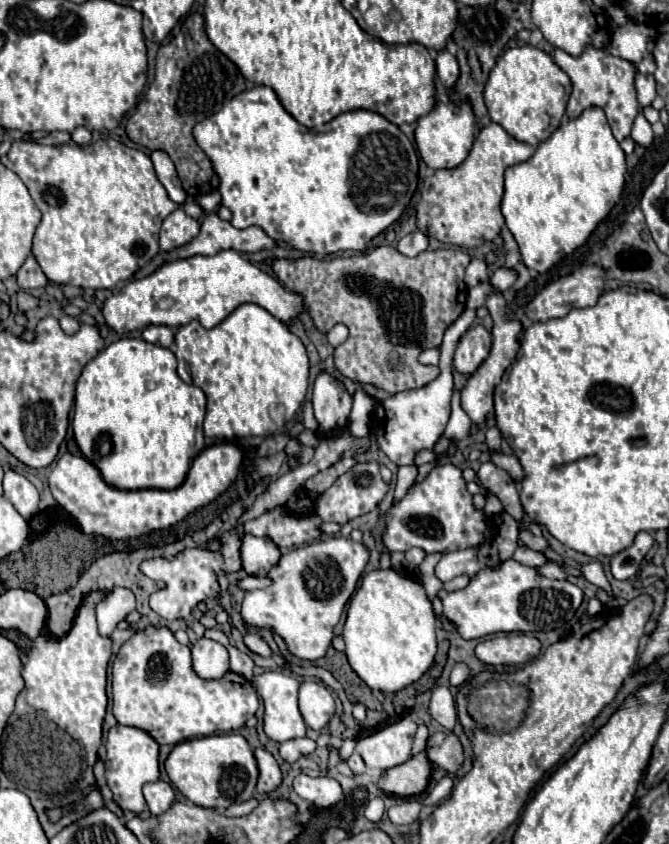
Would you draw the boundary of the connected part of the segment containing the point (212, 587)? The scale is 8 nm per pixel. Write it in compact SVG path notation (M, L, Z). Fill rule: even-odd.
M238 528L227 531L218 537L220 542L220 550L218 552L210 552L204 548L192 548L192 550L184 550L180 552L172 562L164 560L164 558L152 558L140 564L140 570L152 578L152 580L164 580L166 588L158 590L156 594L150 596L150 608L160 614L166 620L184 620L190 616L192 608L200 602L204 602L206 598L218 596L220 586L218 586L218 572L239 572L242 568L240 558L241 541L236 536Z

